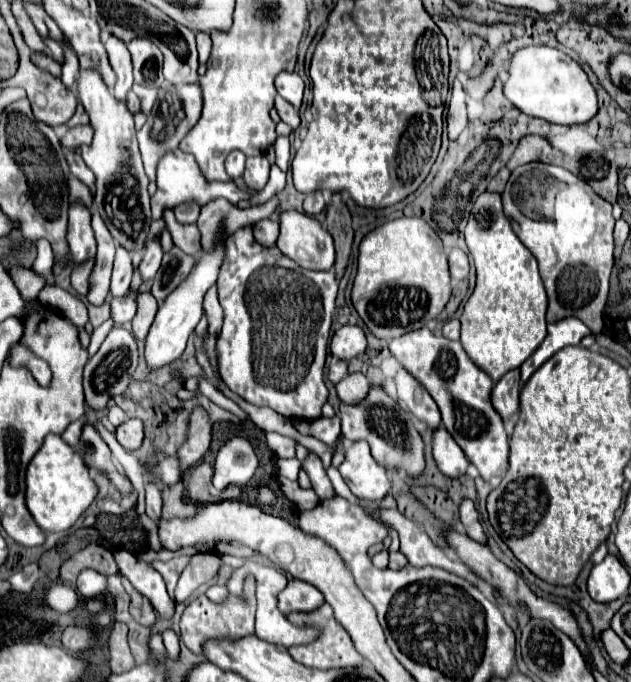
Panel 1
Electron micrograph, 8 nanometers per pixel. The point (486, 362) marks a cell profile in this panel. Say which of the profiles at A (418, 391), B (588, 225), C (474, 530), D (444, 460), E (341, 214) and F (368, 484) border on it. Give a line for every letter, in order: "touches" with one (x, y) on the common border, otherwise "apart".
A: apart
B: touches (530, 253)
C: apart
D: apart
E: apart
F: apart

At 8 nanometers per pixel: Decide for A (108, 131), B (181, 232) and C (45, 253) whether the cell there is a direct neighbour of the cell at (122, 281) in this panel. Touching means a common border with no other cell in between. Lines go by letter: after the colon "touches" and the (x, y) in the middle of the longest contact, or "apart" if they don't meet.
A: touches (125, 249)
B: apart
C: apart

